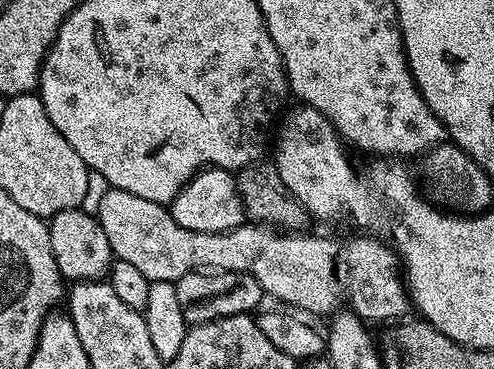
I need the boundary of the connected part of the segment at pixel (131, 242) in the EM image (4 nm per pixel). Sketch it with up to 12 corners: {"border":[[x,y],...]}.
{"border":[[105,191],[112,253],[149,282],[249,274],[328,316],[410,310],[395,249],[245,224],[190,232],[167,205]]}

